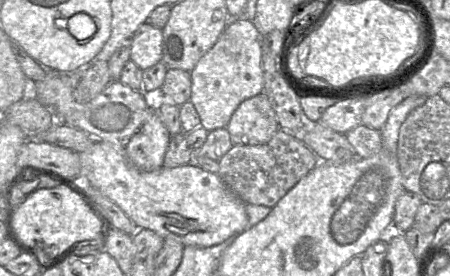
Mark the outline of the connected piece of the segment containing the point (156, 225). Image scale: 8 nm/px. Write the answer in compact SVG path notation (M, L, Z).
M96 141L91 149L80 152L79 176L85 177L91 186L115 202L138 228L150 229L164 239L171 238L185 246L199 247L217 245L247 230L248 217L245 203L225 185L218 174L205 171L193 162L175 168L162 166L151 172L141 171L127 158L125 151L127 141Z

